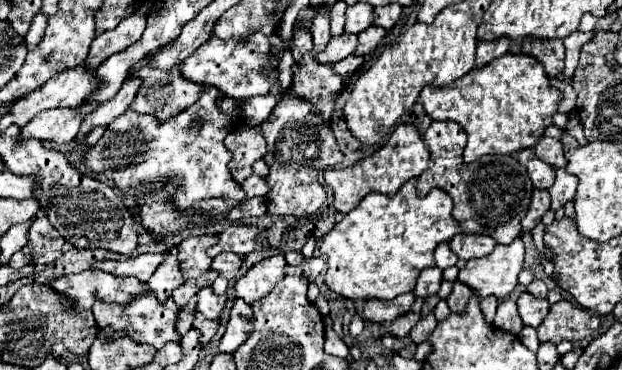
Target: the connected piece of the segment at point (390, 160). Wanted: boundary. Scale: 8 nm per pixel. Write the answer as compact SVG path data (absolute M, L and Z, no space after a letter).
M398 125L388 139L388 143L376 151L372 157L358 161L354 167L346 169L328 169L324 173L324 181L332 187L334 191L334 207L340 213L350 213L368 193L384 193L384 195L394 195L408 179L418 177L424 169L428 169L428 159L430 153L416 131L414 125Z

